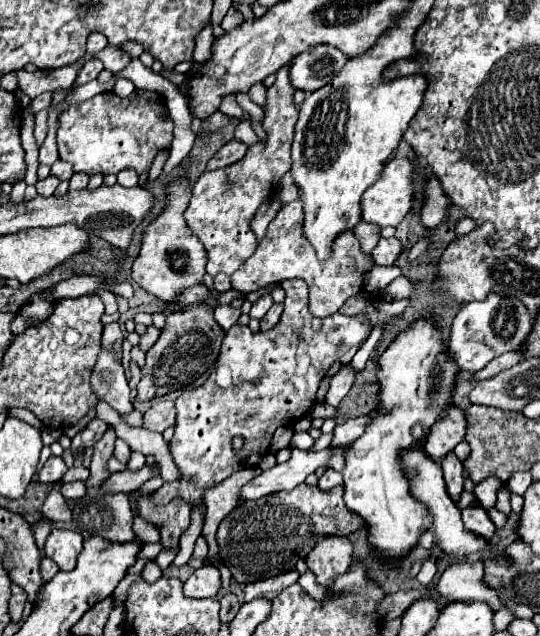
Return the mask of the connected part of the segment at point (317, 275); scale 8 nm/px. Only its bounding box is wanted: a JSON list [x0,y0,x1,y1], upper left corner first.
[231,200,375,318]

